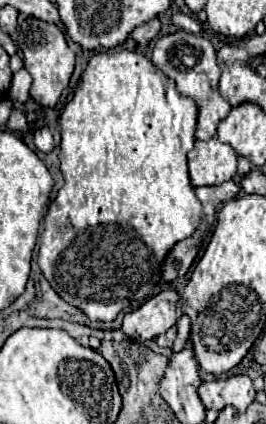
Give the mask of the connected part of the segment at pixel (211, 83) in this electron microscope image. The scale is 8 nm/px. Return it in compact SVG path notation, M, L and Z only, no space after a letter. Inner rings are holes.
M183 30L171 34L171 36L163 36L155 42L155 48L153 48L153 54L151 54L151 60L153 64L165 72L167 76L171 76L175 82L177 82L177 90L183 94L183 96L191 96L195 102L197 102L197 108L199 108L199 118L197 118L197 132L195 136L199 140L209 140L217 134L217 126L221 120L225 120L225 116L231 112L231 104L219 94L219 78L221 78L221 70L215 62L215 48L213 44L203 38L203 36L195 36L195 34L187 34ZM175 48L193 48L197 50L197 62L191 70L179 70L171 60L169 60L169 50L175 50Z

